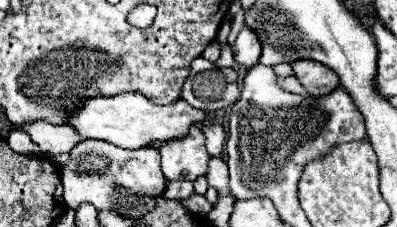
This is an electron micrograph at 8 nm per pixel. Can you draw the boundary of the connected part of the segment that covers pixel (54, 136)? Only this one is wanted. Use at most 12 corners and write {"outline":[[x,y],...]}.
{"outline":[[43,120],[21,126],[47,156],[71,152],[79,142],[69,126]]}

